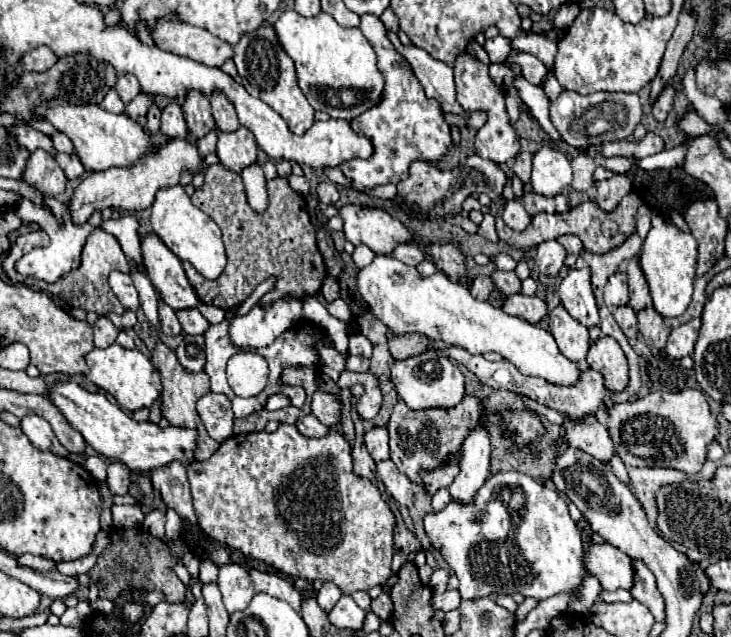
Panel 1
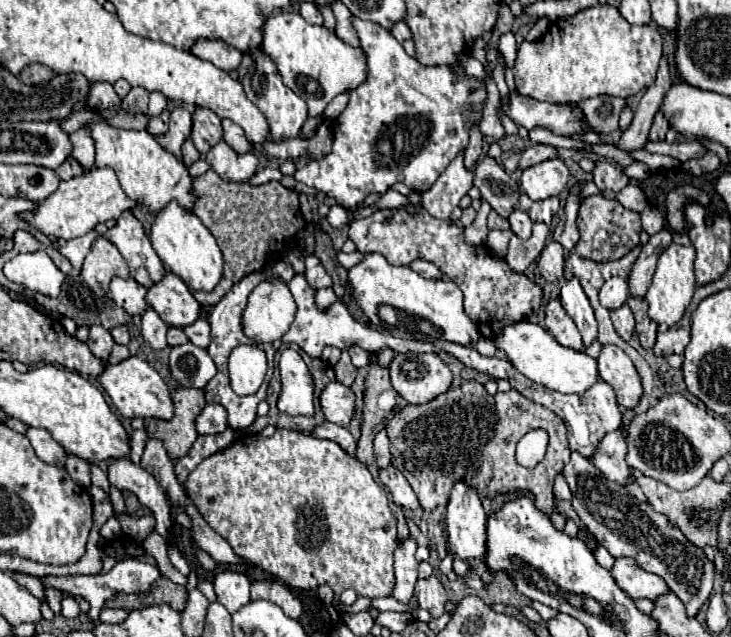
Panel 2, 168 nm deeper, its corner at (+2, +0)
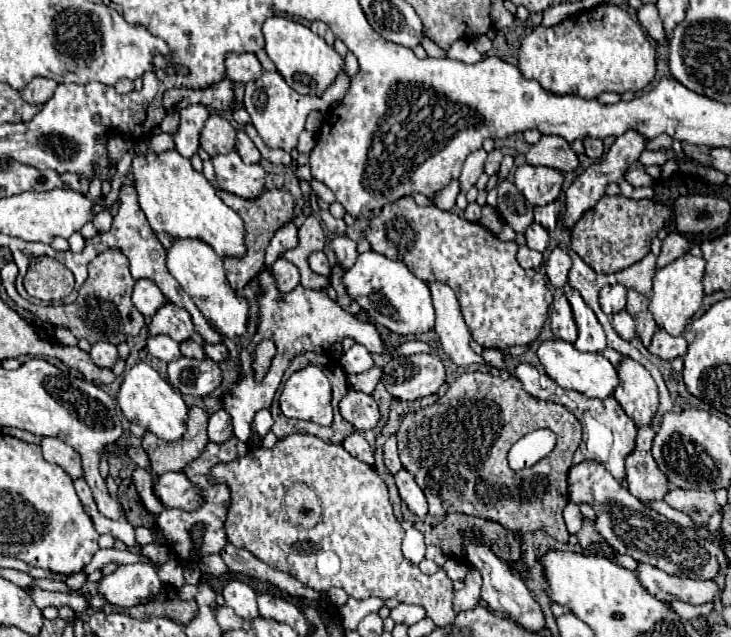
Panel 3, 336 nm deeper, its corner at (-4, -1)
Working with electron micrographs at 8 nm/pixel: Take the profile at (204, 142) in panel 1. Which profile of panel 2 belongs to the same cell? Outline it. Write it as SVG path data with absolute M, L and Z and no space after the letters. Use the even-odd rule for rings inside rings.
M186 139L186 141L184 141L184 145L182 145L182 157L184 157L184 163L186 163L188 167L190 167L194 161L200 159L200 153L196 151L192 139Z

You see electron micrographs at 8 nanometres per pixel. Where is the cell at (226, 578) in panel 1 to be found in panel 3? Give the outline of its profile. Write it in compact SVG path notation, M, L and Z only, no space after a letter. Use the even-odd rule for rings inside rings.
M238 580L228 582L228 586L222 592L226 606L230 606L240 618L244 620L256 620L258 618L258 606L256 606L256 592Z

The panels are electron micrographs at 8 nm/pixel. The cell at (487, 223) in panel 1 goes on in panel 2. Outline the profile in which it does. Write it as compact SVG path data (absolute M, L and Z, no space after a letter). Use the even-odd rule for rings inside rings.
M534 223L532 235L528 239L520 239L520 237L512 235L510 243L508 243L508 253L504 257L504 261L510 265L510 269L516 273L524 273L528 269L528 265L544 249L548 233L550 233L548 223Z

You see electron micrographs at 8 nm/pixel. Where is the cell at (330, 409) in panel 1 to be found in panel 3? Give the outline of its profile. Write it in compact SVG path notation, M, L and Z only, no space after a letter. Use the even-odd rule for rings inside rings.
M354 390L340 400L340 414L344 420L352 422L356 430L372 430L380 420L380 410L374 398Z

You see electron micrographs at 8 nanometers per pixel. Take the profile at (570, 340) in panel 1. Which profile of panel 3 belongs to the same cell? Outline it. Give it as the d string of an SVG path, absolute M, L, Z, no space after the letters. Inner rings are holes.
M560 296L554 300L552 306L554 306L554 314L552 314L550 328L552 328L554 338L564 340L564 342L574 342L578 336L578 328L576 328L574 316L572 316L570 302L566 300L566 296Z

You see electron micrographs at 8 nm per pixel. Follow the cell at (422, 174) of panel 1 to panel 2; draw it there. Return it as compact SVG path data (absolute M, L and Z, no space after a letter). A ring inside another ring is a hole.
M482 157L474 169L474 187L480 189L482 199L492 205L492 209L500 217L508 217L510 211L516 207L520 187L512 177L492 159L492 157Z

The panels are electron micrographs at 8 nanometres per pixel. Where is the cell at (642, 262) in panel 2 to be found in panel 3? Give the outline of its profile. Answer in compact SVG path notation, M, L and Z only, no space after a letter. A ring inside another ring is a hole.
M670 232L666 236L666 240L662 242L662 252L658 256L658 266L666 266L670 262L674 262L676 258L680 258L682 254L690 252L692 248L692 240L688 240L684 234L680 232Z

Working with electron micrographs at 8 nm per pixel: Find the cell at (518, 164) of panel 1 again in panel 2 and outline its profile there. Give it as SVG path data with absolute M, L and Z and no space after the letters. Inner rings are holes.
M534 145L534 147L528 147L528 149L522 151L518 167L520 169L528 169L528 167L532 167L536 163L542 163L542 161L554 159L554 157L558 157L554 147L550 147L550 145Z

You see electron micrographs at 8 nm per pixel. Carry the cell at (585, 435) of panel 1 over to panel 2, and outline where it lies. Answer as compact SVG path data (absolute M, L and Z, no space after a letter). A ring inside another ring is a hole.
M622 429L606 433L590 461L596 469L600 469L606 479L626 485L630 477L630 467L626 463L626 441L622 437Z

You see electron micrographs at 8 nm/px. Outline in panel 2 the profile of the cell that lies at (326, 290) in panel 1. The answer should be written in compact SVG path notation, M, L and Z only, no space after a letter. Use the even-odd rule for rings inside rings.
M308 255L306 257L306 281L312 289L322 289L322 287L332 287L332 279L330 275L326 273L326 269L322 267L322 263L314 257L314 255Z

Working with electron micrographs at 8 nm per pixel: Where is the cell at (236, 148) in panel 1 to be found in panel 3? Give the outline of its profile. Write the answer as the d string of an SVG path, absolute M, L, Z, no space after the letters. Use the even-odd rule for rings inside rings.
M236 150L212 158L216 172L216 188L254 200L264 192L266 172L260 164L244 164Z

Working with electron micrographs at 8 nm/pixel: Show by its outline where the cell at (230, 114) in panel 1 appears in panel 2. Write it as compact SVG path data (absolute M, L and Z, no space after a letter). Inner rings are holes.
M222 119L222 129L224 129L224 141L236 151L236 153L246 153L250 151L250 143L244 137L244 129L236 125L230 119Z

